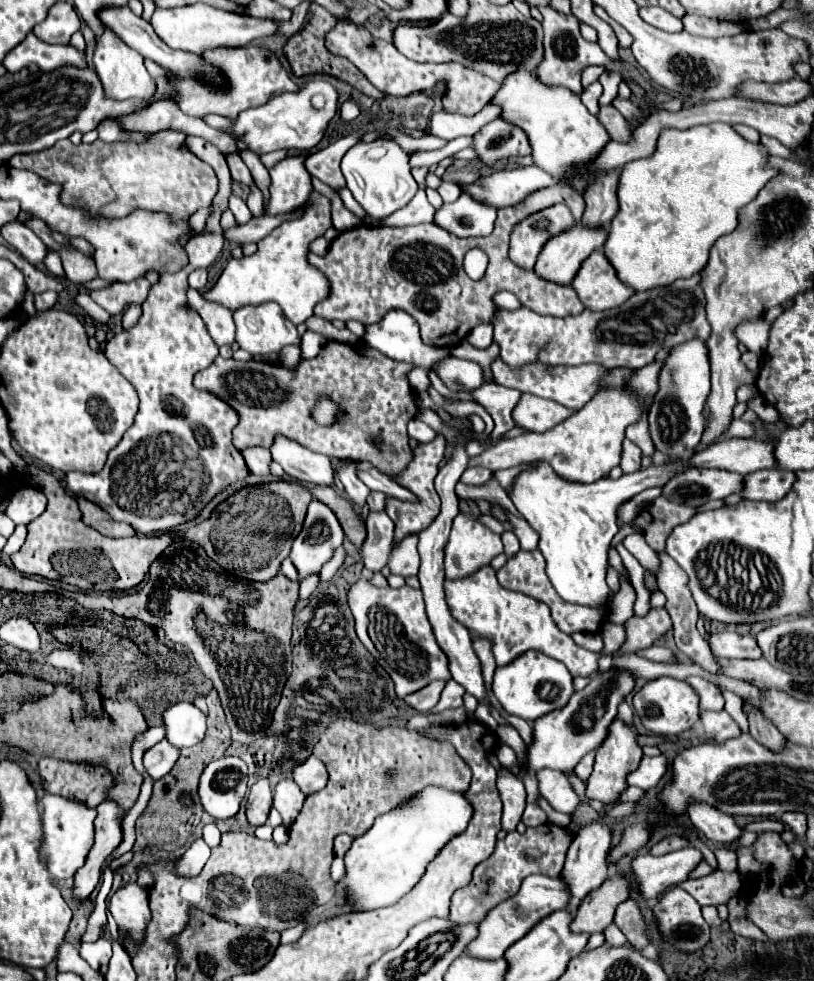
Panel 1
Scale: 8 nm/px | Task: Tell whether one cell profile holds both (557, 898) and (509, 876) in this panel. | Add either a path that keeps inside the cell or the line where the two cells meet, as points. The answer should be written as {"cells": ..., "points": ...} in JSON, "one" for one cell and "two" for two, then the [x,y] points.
{"cells":"two","points":[[478,925],[483,919],[486,919],[490,910],[515,896],[520,891],[522,882],[528,876],[534,874],[549,875],[552,878],[560,876]]}

